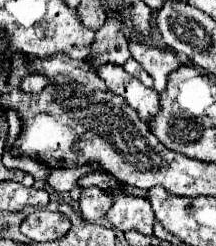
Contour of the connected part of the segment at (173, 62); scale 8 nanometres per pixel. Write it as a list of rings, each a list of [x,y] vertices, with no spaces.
[[[129,42],[129,50],[131,50],[131,56],[155,80],[153,88],[157,92],[165,92],[165,84],[169,80],[169,72],[173,72],[173,68],[179,68],[181,60],[171,50],[153,48],[153,46],[137,44],[137,42]]]

